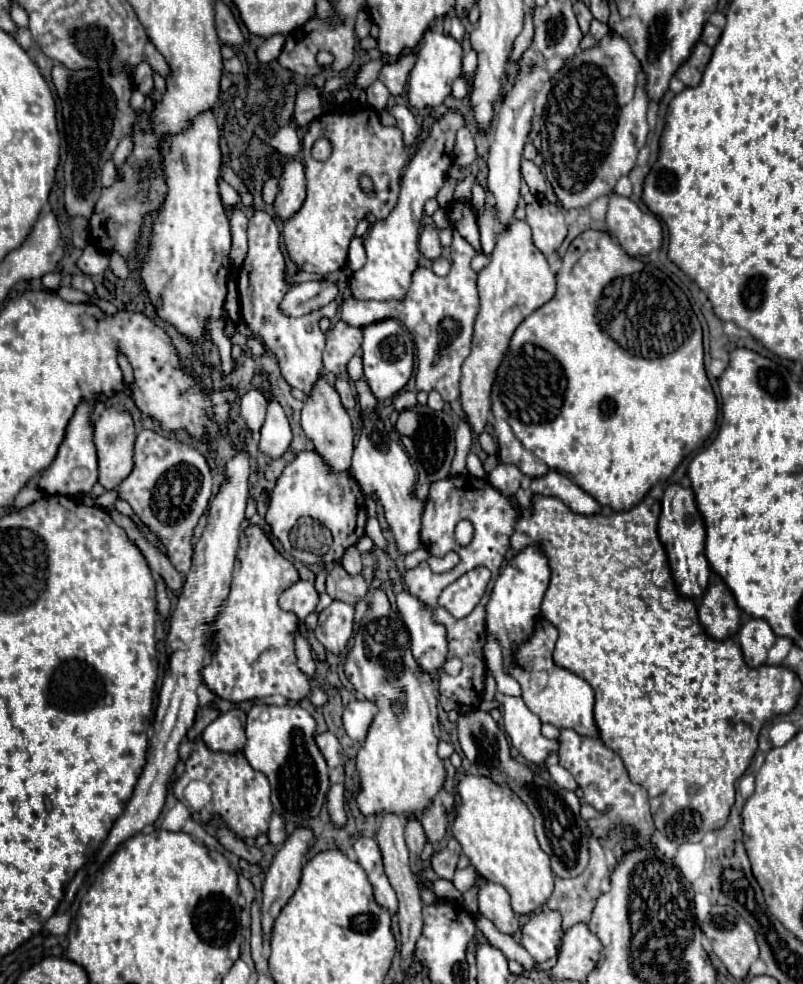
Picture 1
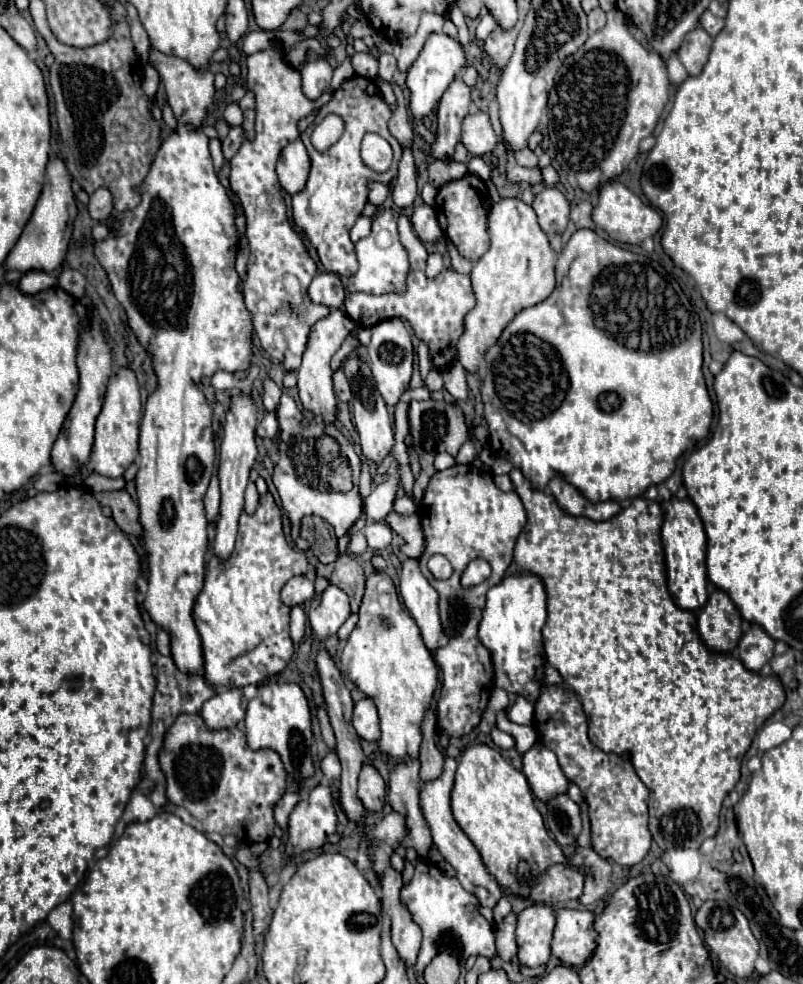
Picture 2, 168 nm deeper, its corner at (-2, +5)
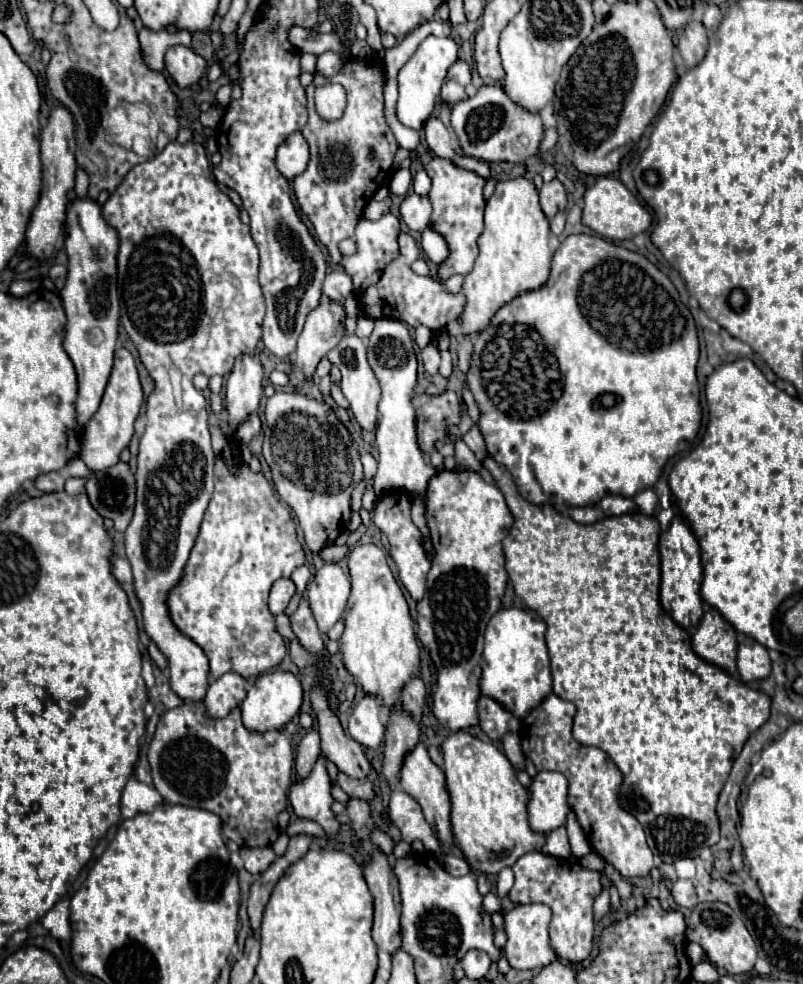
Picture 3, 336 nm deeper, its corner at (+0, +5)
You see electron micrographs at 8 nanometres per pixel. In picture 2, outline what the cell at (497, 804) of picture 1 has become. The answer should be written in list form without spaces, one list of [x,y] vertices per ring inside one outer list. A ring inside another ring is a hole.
[[[477,743],[461,751],[459,771],[455,773],[455,787],[451,793],[451,809],[463,833],[477,847],[487,871],[511,893],[529,893],[517,879],[517,865],[521,859],[529,861],[533,875],[565,861],[561,847],[549,837],[543,825],[525,775],[507,763],[493,747]]]

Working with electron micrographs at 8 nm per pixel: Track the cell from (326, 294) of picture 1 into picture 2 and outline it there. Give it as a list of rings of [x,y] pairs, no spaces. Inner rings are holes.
[[[319,273],[313,277],[309,285],[309,297],[313,303],[327,305],[331,309],[337,309],[343,305],[345,299],[345,287],[335,273]]]

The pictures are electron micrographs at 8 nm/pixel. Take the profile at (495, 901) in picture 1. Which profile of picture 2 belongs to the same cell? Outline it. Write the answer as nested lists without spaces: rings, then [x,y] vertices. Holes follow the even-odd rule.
[[[447,757],[445,765],[443,765],[443,773],[433,781],[423,781],[421,783],[421,787],[419,787],[421,813],[423,813],[429,829],[431,829],[431,837],[433,837],[435,845],[439,847],[441,855],[457,871],[459,883],[463,883],[463,887],[467,891],[473,891],[483,907],[495,907],[495,903],[501,899],[501,889],[499,889],[497,881],[489,875],[489,871],[483,867],[483,861],[479,857],[479,851],[475,849],[475,845],[467,839],[467,835],[463,835],[463,831],[459,831],[459,825],[455,823],[455,819],[451,815],[451,787],[453,787],[455,769],[457,769],[457,761]]]

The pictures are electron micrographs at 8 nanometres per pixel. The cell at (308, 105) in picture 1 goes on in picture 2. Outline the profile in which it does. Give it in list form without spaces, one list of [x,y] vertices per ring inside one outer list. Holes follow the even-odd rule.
[[[319,57],[315,61],[305,63],[301,75],[303,75],[303,93],[309,99],[317,99],[329,87],[333,77],[333,67],[325,57]]]

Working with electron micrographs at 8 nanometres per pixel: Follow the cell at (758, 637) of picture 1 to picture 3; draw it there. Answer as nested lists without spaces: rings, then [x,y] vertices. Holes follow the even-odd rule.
[[[745,637],[737,649],[737,669],[743,683],[753,679],[765,679],[771,671],[769,651],[751,637]]]

